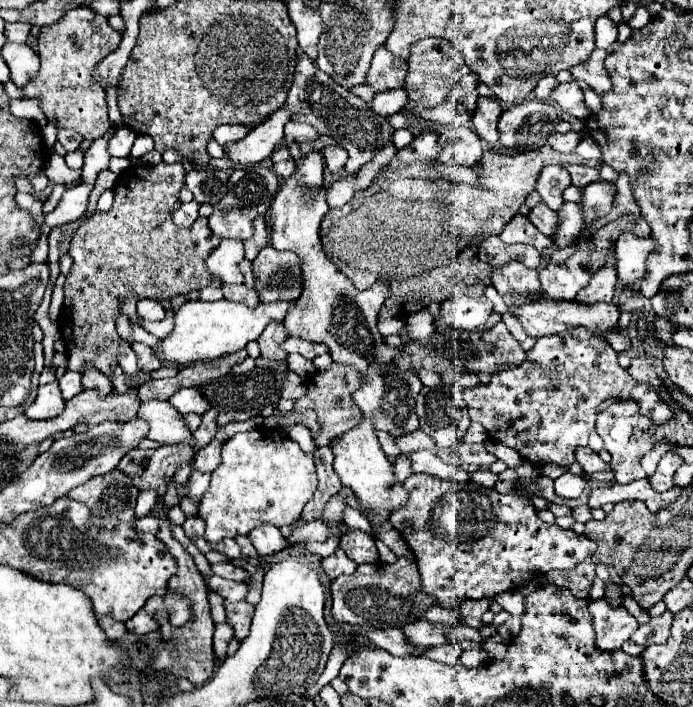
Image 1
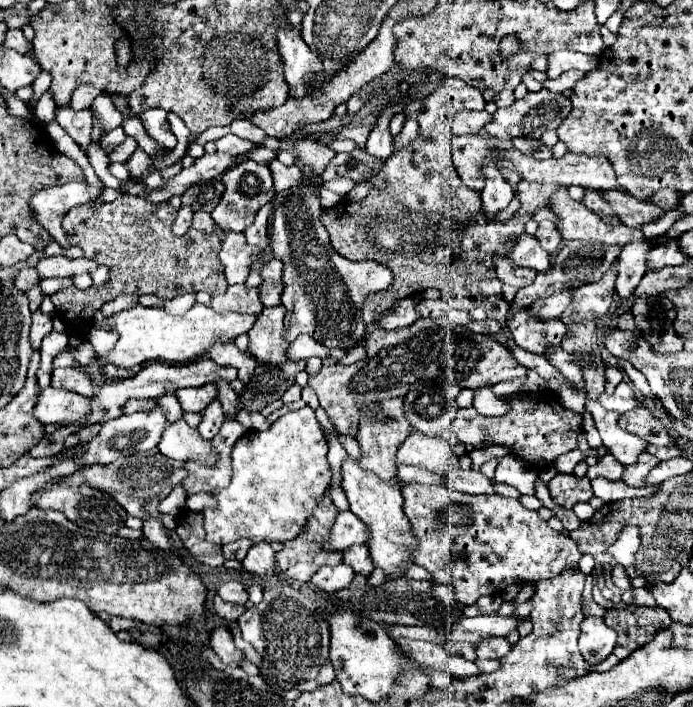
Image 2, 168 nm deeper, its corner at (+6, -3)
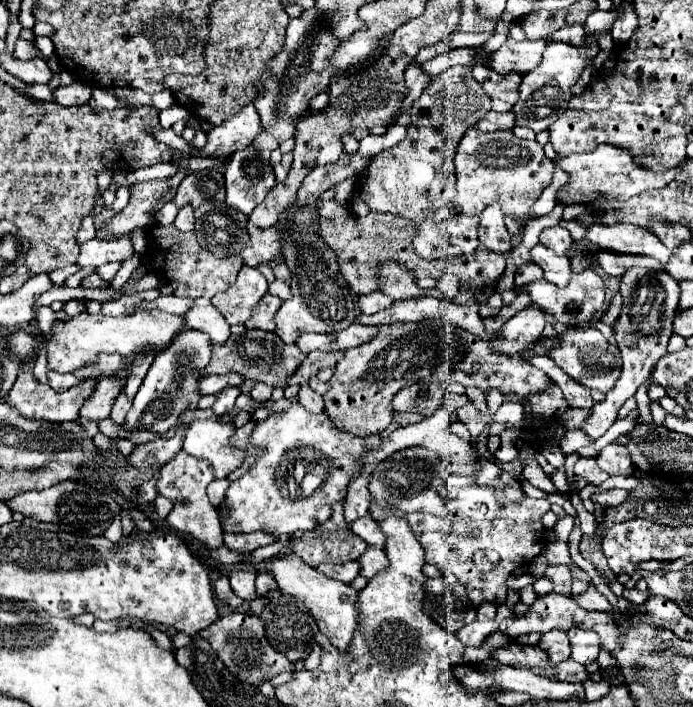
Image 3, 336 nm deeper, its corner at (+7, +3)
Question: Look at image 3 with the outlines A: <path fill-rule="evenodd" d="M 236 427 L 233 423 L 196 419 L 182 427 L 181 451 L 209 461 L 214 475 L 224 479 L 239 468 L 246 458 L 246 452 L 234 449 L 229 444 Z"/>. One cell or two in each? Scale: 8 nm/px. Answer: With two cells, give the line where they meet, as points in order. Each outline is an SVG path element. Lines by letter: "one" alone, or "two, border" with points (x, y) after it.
A: one

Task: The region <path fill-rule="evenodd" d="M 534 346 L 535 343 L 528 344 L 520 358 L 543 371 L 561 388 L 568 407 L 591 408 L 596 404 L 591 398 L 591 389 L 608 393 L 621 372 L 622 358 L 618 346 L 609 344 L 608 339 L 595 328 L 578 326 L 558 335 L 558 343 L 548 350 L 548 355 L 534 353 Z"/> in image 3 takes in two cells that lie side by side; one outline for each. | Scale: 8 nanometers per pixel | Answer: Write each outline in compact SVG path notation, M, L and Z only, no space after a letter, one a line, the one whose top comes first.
M578 326L558 335L556 346L548 350L549 358L573 380L586 388L608 393L614 388L622 368L622 358L617 345L609 344L601 331L595 328Z
M535 343L528 344L520 353L520 358L525 362L535 366L535 368L543 371L550 381L554 382L563 391L564 398L568 407L591 408L596 404L591 398L591 389L579 384L567 375L562 368L559 368L555 361L548 355L538 355L534 353Z

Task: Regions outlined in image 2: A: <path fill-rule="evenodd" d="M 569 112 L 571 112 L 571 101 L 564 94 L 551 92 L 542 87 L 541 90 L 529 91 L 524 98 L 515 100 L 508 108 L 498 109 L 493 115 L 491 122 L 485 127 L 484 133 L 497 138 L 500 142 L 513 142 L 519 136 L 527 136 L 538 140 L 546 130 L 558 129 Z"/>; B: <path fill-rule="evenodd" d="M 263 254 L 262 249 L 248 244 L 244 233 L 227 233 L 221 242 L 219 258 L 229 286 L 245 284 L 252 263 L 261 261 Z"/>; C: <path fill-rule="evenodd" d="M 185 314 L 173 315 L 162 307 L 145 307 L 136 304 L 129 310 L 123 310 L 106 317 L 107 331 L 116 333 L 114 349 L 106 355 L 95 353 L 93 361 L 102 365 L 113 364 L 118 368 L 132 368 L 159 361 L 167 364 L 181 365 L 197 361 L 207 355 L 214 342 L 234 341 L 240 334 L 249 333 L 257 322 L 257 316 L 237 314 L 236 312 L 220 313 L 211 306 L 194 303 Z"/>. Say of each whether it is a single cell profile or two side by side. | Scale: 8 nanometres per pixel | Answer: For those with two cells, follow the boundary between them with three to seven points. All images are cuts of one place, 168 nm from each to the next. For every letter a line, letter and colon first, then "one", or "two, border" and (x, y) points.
A: one
B: one
C: one

